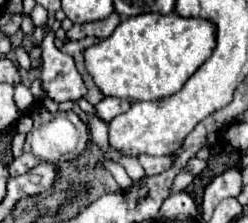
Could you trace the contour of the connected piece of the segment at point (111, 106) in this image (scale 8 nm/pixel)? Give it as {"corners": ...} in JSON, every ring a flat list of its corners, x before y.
{"corners":[[104,98,100,104,96,104,96,116,102,118,104,122,110,122,118,114,126,112,130,108,130,100,120,100,120,98]]}

